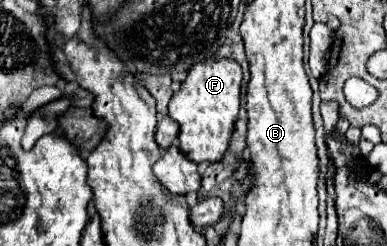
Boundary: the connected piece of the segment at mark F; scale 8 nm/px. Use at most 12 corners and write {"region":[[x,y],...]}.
{"region":[[234,60],[190,68],[168,106],[180,150],[224,158],[240,112]]}

